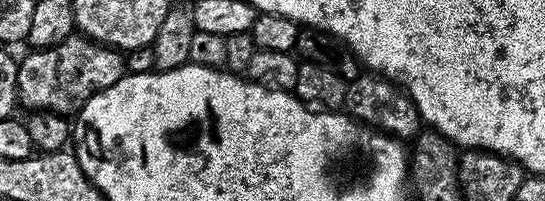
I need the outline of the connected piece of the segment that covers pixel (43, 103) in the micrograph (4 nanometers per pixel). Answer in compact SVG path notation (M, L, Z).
M79 35L29 54L29 57L21 56L16 67L16 96L28 111L48 109L52 113L75 115L95 93L114 87L126 75L126 57L121 50L107 49Z

